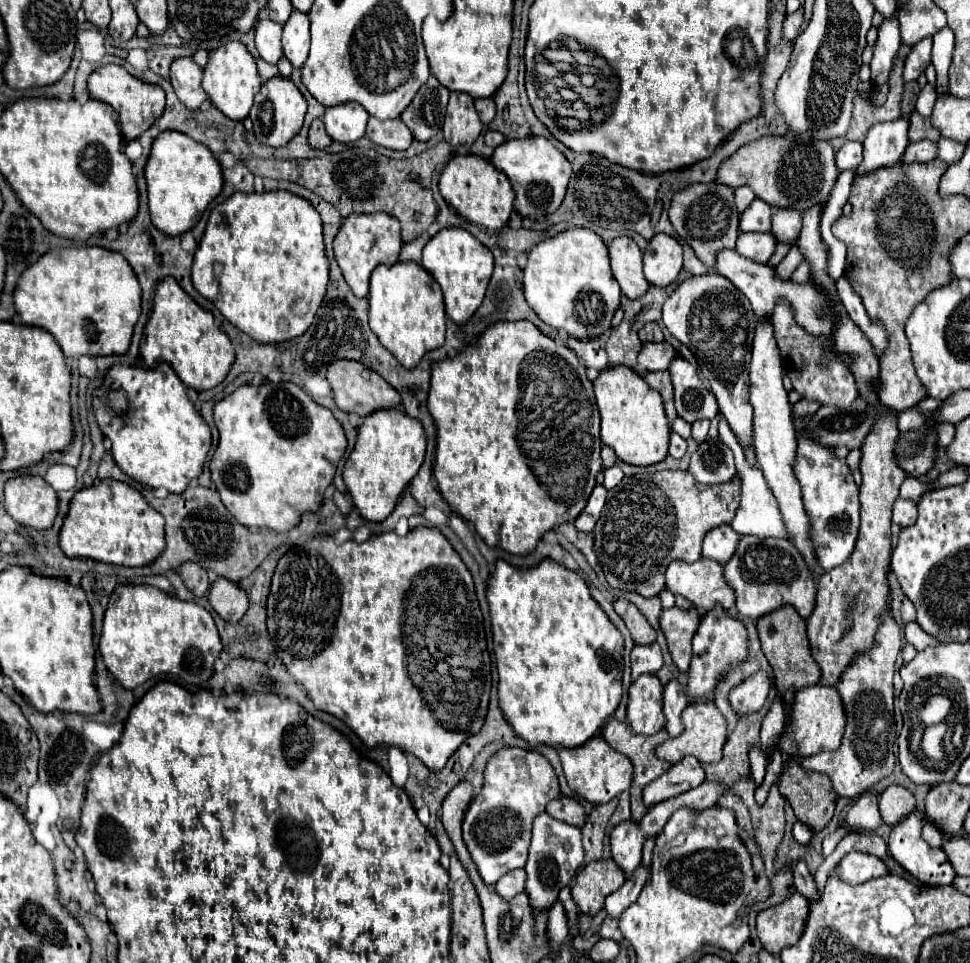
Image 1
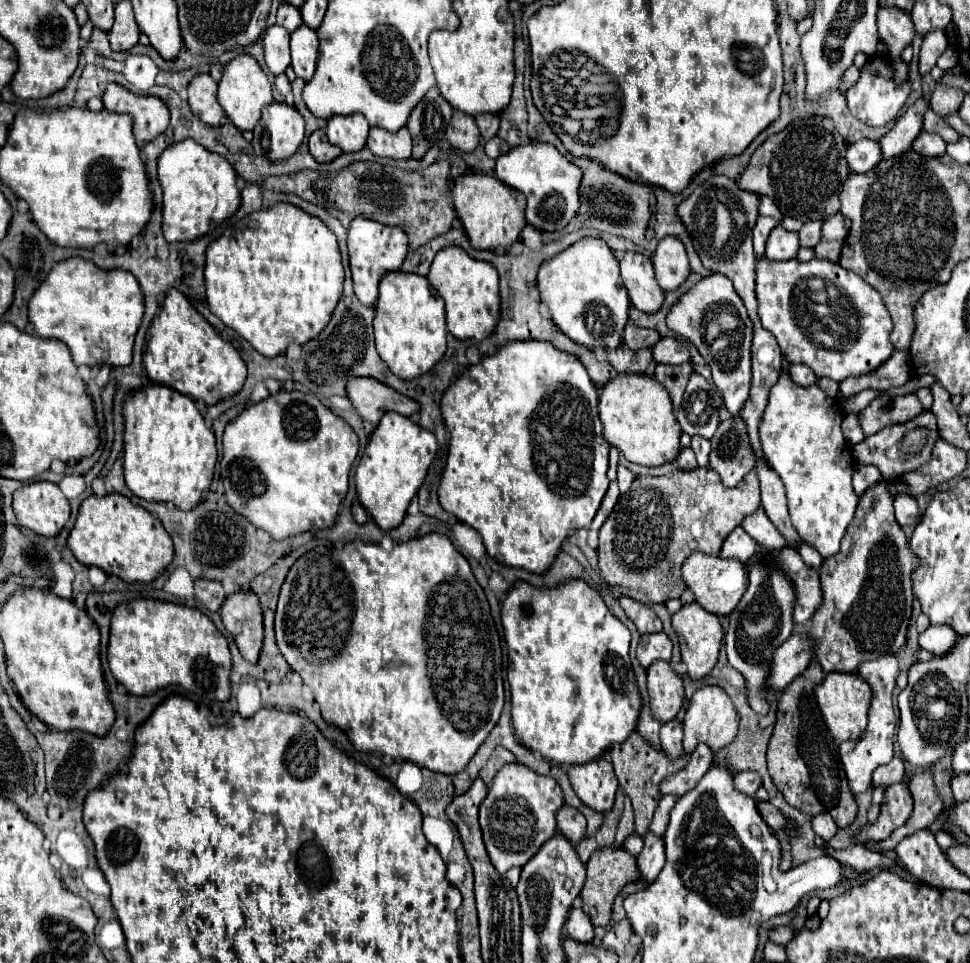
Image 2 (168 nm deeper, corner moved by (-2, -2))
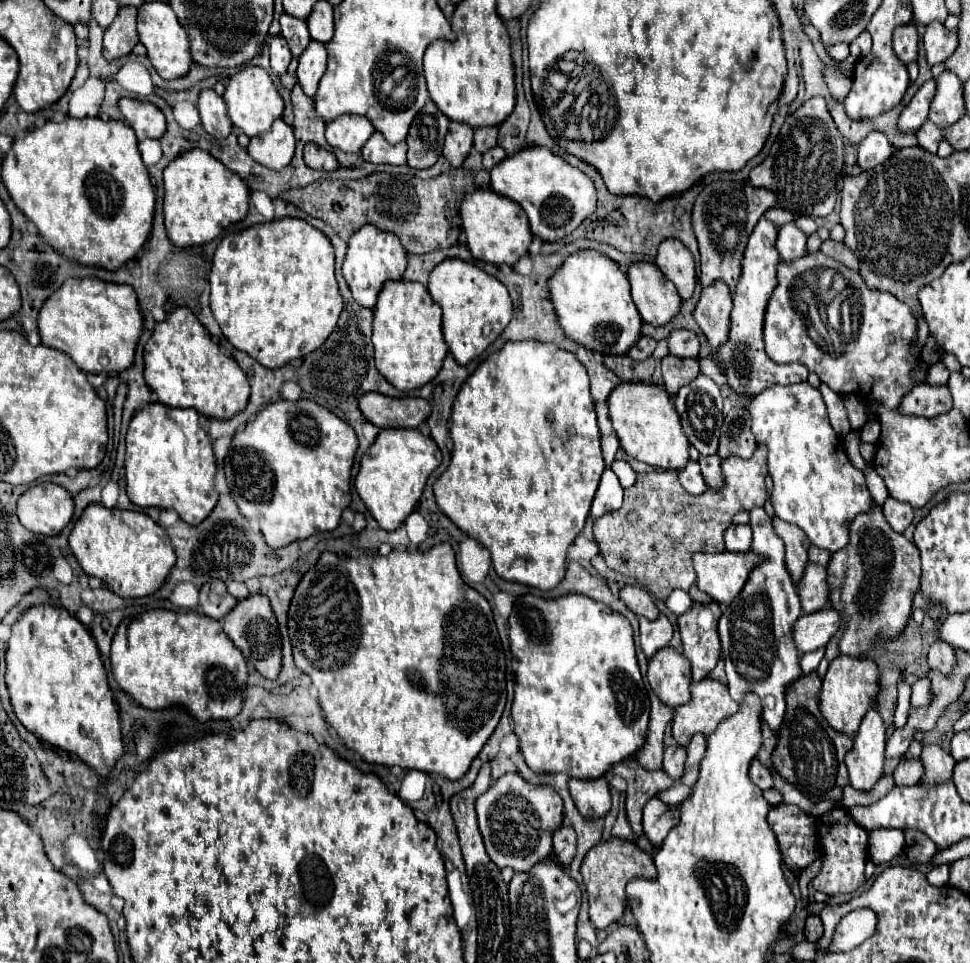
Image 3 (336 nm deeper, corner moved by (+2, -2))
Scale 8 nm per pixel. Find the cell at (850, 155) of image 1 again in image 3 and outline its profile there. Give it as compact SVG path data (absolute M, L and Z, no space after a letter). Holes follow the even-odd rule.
M870 132L860 144L858 144L858 166L860 170L872 168L882 164L892 154L892 144L882 132Z

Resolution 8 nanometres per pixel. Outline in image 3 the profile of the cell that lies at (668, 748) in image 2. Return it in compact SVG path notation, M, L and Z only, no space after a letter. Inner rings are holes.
M666 746L664 748L662 768L668 772L668 776L678 780L684 772L684 762L686 762L686 748L682 748L682 746Z

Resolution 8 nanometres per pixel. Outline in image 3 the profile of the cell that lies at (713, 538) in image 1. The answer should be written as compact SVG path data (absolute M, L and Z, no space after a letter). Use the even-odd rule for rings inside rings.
M732 524L724 532L724 544L726 544L728 552L748 552L750 544L752 544L752 530L750 530L750 526Z

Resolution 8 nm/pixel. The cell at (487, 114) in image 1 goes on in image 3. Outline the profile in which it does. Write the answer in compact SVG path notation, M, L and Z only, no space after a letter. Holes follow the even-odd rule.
M480 126L474 130L474 148L484 154L488 148L496 146L498 128L496 126Z

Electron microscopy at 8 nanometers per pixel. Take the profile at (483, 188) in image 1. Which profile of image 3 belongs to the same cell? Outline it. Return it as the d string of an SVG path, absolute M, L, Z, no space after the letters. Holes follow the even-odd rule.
M474 190L468 192L460 202L460 218L462 218L462 230L466 234L466 244L474 258L492 262L496 266L500 264L516 264L520 256L528 252L528 246L532 242L532 232L528 226L526 212L520 204L516 204L510 198L504 198L496 194L494 190Z

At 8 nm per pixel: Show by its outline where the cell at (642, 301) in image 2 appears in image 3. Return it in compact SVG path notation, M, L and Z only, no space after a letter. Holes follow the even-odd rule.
M634 262L626 274L632 284L632 300L644 322L662 326L678 314L682 300L652 262Z

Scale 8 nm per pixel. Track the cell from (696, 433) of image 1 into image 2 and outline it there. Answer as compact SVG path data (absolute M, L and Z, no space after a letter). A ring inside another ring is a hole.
M694 436L692 438L692 450L698 458L698 466L700 468L708 468L708 456L710 456L710 440L706 438L700 438L700 436Z

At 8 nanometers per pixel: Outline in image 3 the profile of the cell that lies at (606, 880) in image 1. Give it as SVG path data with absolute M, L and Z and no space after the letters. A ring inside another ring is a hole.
M610 838L606 842L600 842L594 848L590 848L580 870L582 870L582 878L584 878L588 900L590 900L590 922L596 928L608 928L612 922L620 920L620 916L628 904L626 902L626 884L630 880L656 876L652 856L642 852L640 848L636 848L634 842L620 840L620 838Z

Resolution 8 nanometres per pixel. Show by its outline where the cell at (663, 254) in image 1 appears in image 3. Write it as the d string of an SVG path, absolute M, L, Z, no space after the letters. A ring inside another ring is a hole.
M668 238L658 246L658 254L654 264L658 270L676 286L682 300L688 300L694 292L696 284L696 266L694 258L684 248L684 244L676 238Z

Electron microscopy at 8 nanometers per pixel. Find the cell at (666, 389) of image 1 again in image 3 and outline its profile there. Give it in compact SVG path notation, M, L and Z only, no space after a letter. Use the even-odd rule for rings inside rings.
M676 356L662 358L664 388L670 396L676 396L678 388L690 384L698 374L700 374L700 368L696 358L676 358Z

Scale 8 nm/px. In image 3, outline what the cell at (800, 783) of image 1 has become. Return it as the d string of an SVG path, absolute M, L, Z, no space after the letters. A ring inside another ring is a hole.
M816 672L802 674L786 690L786 714L776 734L776 748L772 752L772 766L792 786L796 786L812 804L832 800L840 806L842 790L848 784L844 768L844 754L852 746L852 738L828 726L818 710L818 692L822 680Z

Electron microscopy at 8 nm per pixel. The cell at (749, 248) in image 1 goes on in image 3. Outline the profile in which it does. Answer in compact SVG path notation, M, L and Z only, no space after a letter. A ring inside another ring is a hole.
M784 224L778 230L776 250L782 260L794 260L806 254L806 234L800 232L794 224Z

